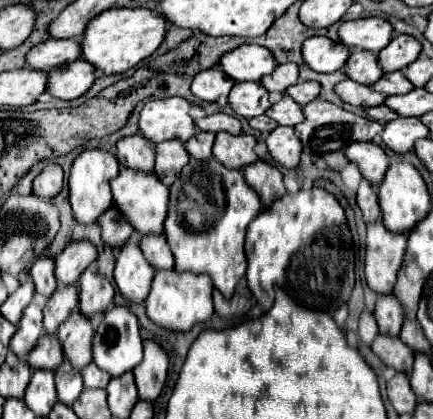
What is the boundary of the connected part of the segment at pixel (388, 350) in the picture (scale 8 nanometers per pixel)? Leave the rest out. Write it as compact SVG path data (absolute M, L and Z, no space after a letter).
M377 335L375 341L371 343L371 349L377 353L377 357L387 365L397 371L405 371L407 375L413 369L415 361L415 351L409 349L399 337L387 337L387 335Z

